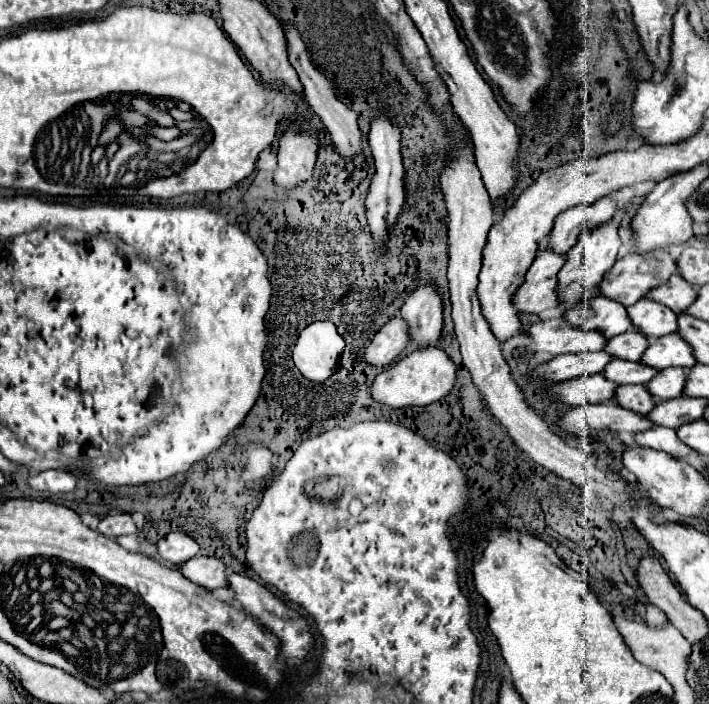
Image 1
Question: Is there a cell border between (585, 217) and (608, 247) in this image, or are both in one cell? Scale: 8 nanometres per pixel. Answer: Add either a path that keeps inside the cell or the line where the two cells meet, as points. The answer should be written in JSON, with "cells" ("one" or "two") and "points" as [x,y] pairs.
{"cells":"two","points":[[565,256],[576,245],[582,231],[600,226],[602,223],[607,223],[609,220],[612,220],[612,217],[620,217]]}

